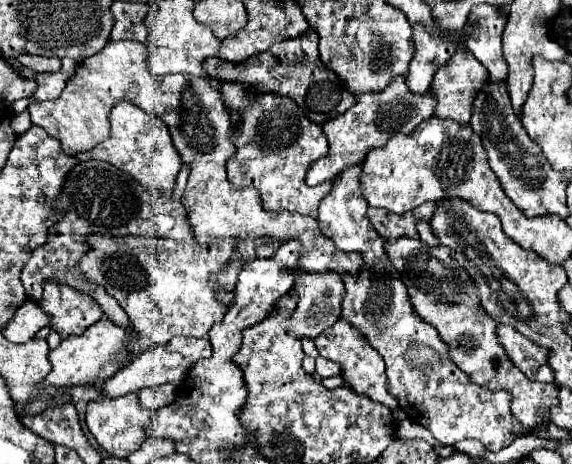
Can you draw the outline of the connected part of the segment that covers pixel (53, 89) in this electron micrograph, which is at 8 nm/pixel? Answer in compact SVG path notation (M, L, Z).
M62 59L62 69L58 73L38 73L36 77L36 91L32 93L32 99L34 101L50 101L50 99L56 99L66 81L72 77L72 73L76 71L76 61L74 59Z

